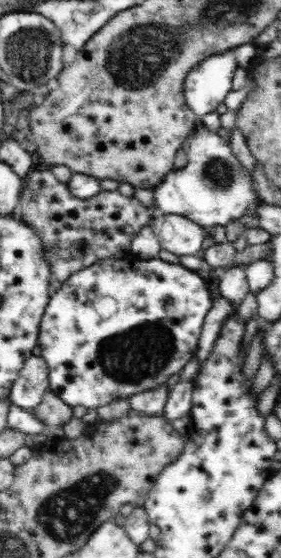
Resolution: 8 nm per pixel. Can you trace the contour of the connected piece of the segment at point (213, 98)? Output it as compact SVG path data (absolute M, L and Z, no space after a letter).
M223 52L207 57L192 68L183 87L189 109L199 118L214 113L230 93L238 67L236 55Z

